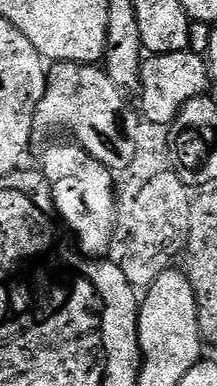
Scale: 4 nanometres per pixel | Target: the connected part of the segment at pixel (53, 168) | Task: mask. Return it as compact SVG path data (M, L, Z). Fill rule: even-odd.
M77 143L50 145L42 157L40 172L50 184L53 208L58 208L66 225L90 255L106 255L118 229L118 201L114 198L115 174Z

